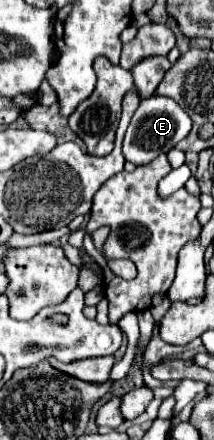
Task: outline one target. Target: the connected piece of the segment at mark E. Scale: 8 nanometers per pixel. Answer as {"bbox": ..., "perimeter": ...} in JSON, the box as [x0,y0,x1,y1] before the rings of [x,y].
{"bbox":[123,95,193,165],"perimeter":[[[151,95],[147,99],[141,99],[135,115],[131,117],[125,139],[123,139],[125,161],[131,161],[135,165],[143,165],[143,163],[153,161],[161,153],[169,153],[181,139],[185,139],[189,135],[191,125],[193,125],[193,121],[187,115],[187,111],[181,105],[177,105],[173,99],[159,97],[159,95]]]}

